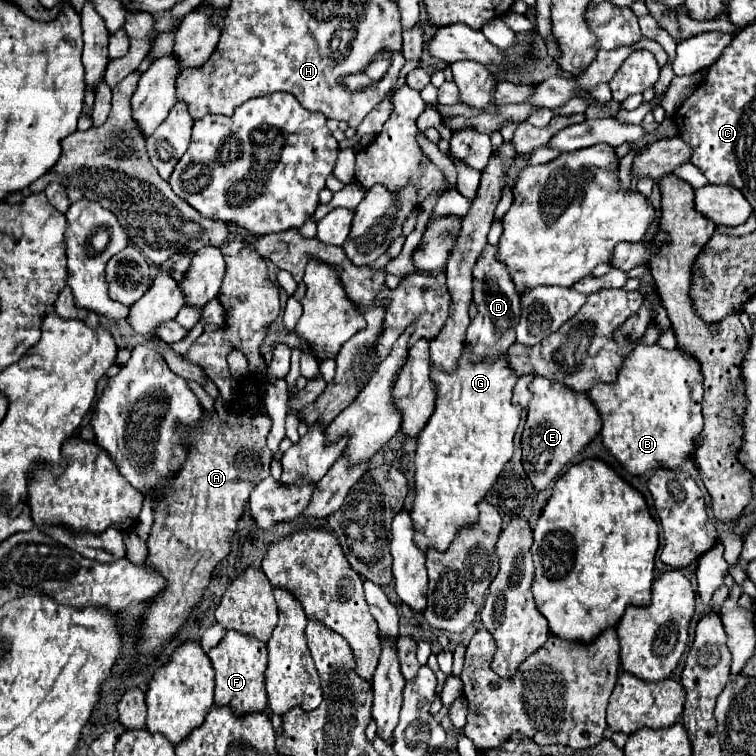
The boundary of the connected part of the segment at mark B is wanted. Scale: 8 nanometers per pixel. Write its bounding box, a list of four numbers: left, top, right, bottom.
[590,342,702,474]

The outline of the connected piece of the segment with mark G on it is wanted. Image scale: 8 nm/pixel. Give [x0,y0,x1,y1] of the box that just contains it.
[412,344,522,552]

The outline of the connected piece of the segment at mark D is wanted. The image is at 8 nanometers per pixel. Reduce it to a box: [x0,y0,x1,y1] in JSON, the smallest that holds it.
[466,244,520,358]

